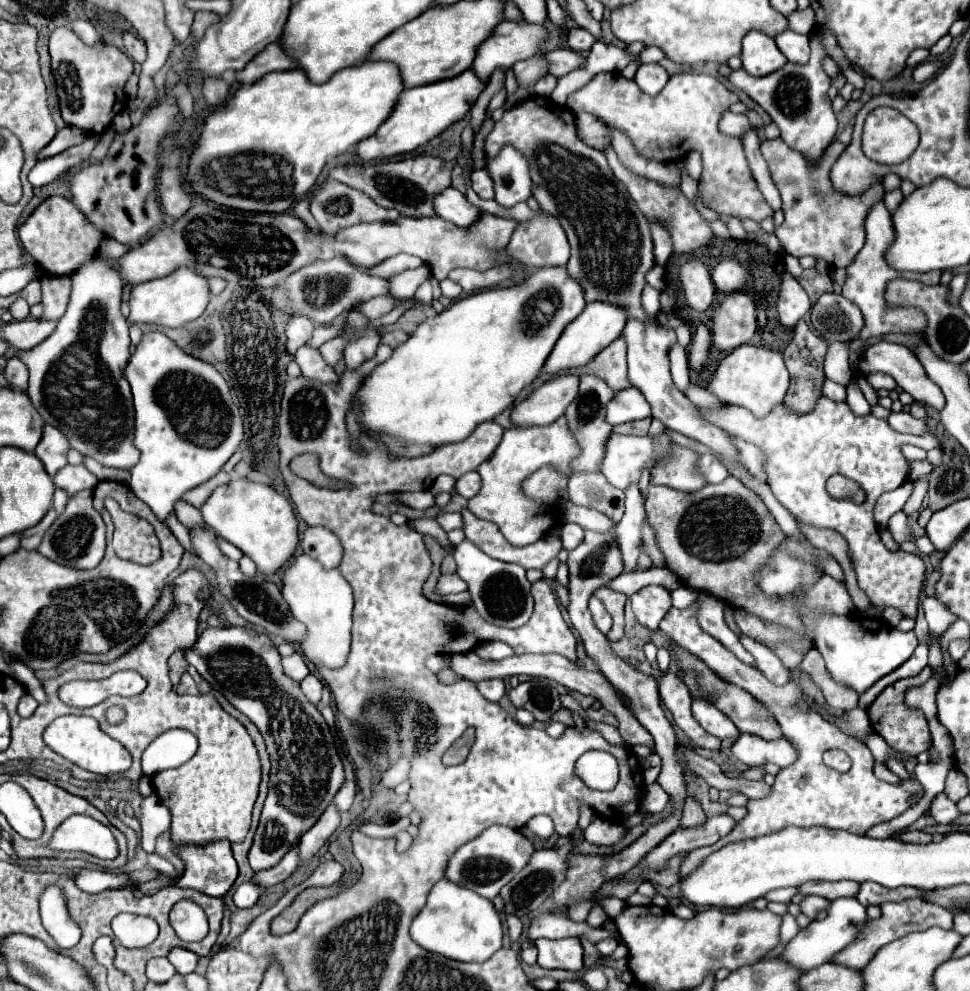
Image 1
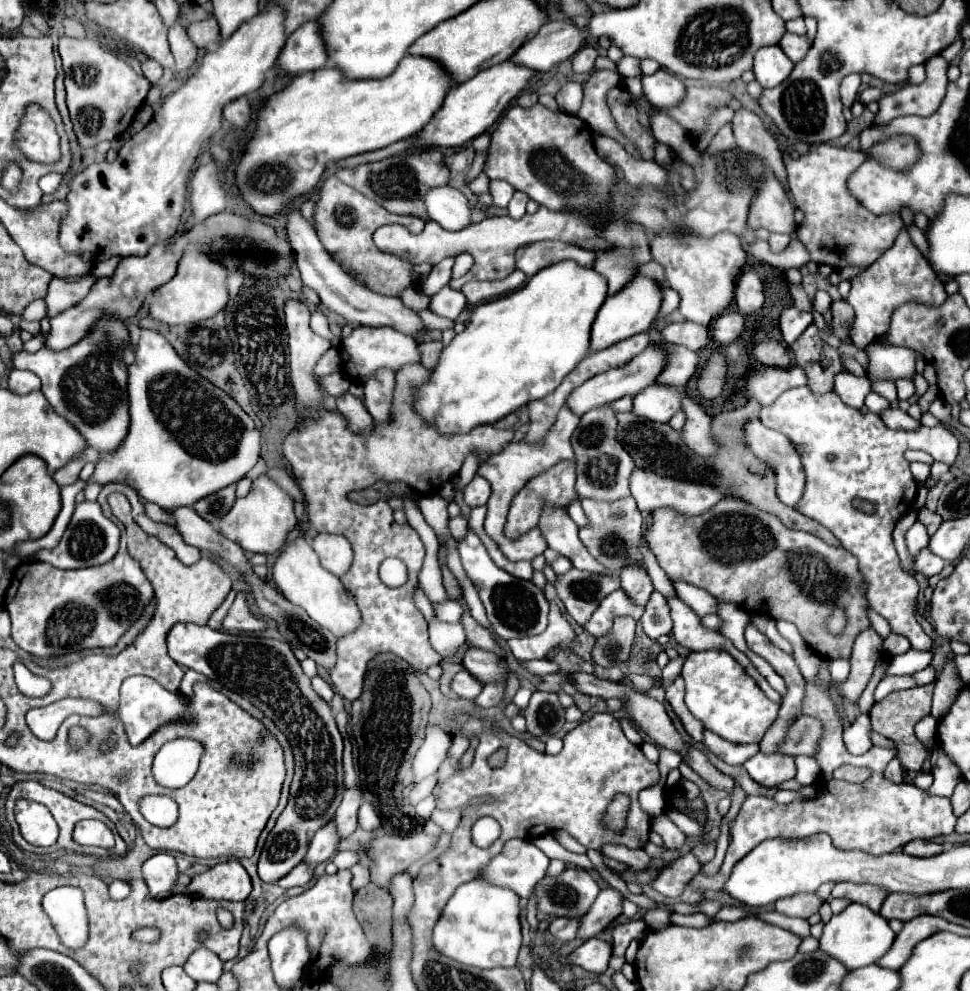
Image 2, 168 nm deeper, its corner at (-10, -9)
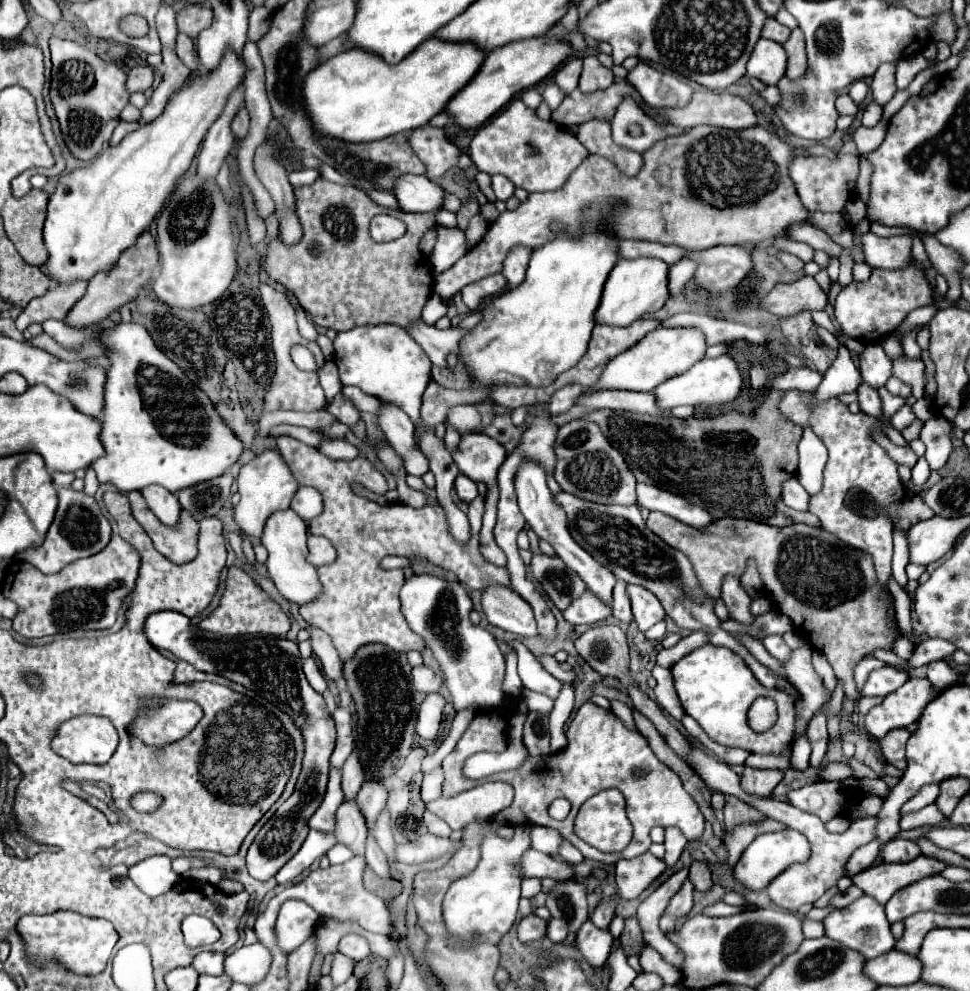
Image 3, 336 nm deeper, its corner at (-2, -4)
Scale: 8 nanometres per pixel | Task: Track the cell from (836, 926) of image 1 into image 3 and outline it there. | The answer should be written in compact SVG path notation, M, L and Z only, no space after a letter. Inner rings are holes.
M862 896L858 900L854 900L854 904L846 906L846 908L834 908L824 920L824 936L844 944L846 948L852 948L856 952L860 952L862 956L870 956L866 960L872 960L880 954L886 954L892 950L894 946L894 936L890 932L890 922L886 920L886 914L884 914L884 906L880 906L874 898L870 896Z

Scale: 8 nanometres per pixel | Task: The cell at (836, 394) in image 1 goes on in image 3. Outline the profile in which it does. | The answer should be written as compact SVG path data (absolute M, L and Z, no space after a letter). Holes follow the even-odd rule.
M840 346L838 358L834 360L834 364L824 374L824 380L818 386L816 398L818 400L828 400L828 398L834 398L834 396L840 396L840 394L856 392L860 382L862 382L862 376L858 372L858 368L854 366L848 348Z

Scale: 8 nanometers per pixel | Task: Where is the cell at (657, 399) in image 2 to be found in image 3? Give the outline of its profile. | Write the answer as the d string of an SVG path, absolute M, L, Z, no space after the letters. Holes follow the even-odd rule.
M718 356L718 358L704 358L698 364L694 364L690 370L686 370L684 374L672 376L670 380L664 380L658 388L654 388L654 398L660 410L670 410L674 406L680 404L702 404L702 406L710 406L710 404L724 404L724 402L732 402L738 392L742 388L742 378L740 372L736 368L736 362L730 356Z

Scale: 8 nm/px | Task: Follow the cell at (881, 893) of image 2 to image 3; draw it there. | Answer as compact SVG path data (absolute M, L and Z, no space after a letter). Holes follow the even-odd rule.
M918 856L916 860L904 864L882 862L882 864L872 864L870 868L852 876L852 884L862 888L866 896L874 896L878 904L886 904L896 890L930 874L942 872L944 868L946 868L944 862L928 856Z

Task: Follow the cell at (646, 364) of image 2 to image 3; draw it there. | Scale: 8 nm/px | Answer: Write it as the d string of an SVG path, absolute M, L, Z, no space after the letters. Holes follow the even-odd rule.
M656 328L654 332L648 332L640 344L634 344L634 348L628 348L626 352L618 354L614 360L610 360L598 378L594 386L590 386L590 392L602 390L602 388L616 388L616 390L636 390L636 392L648 392L656 388L660 382L678 376L686 372L692 364L702 360L702 354L706 350L704 334L694 328Z

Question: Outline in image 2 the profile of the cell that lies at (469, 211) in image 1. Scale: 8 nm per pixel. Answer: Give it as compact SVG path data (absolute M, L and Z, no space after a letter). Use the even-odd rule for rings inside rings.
M432 187L424 197L426 213L432 221L442 225L448 231L464 229L470 223L470 203L454 187Z

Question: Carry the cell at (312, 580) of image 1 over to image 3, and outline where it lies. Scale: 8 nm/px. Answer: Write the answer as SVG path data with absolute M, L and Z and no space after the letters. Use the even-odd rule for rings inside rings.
M282 510L282 512L274 512L264 526L264 534L262 534L262 544L268 550L268 560L266 560L266 568L268 568L268 576L274 580L278 592L296 604L306 604L310 600L316 600L322 594L322 584L318 580L318 572L316 566L312 566L306 560L306 538L308 538L308 530L306 530L306 522L294 512L294 510Z

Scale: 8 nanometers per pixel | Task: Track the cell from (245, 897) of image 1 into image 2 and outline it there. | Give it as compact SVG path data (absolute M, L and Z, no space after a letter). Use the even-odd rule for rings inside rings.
M302 861L298 867L294 867L282 881L280 881L280 885L284 887L284 889L288 889L288 887L294 887L294 885L306 885L310 879L312 879L312 873L314 873L314 869L306 863L306 861Z

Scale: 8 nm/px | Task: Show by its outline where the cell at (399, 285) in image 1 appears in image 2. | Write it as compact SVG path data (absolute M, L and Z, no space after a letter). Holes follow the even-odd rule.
M446 257L444 261L440 261L438 265L432 267L430 275L426 277L426 281L422 283L422 291L432 297L436 295L444 285L448 285L448 281L452 279L452 265L454 265L454 257Z

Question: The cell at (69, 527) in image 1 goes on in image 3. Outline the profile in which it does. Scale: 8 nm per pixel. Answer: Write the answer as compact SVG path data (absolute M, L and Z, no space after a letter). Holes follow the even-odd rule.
M60 488L58 490L56 518L54 518L42 546L28 548L28 550L20 552L18 558L22 562L30 562L32 566L36 566L44 574L54 574L54 572L62 570L66 564L70 564L78 558L98 554L108 542L110 542L110 522L102 514L96 500L92 496L86 496L84 492L74 492L70 488L68 490Z

